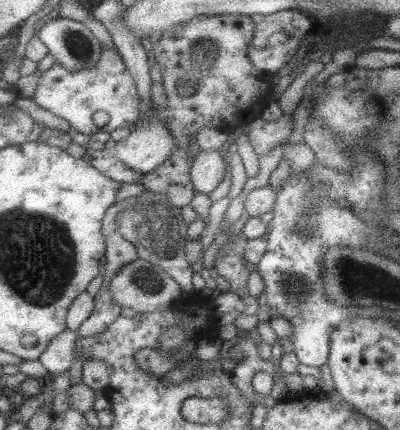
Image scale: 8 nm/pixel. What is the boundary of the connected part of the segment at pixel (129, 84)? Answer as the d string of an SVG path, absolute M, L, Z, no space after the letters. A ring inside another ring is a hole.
M105 48L101 61L95 67L89 69L75 71L57 61L51 69L44 72L37 71L35 74L40 76L39 85L34 96L35 102L55 115L66 119L73 128L84 134L91 136L100 134L100 132L116 132L120 128L132 128L138 122L138 114L142 114L142 108L140 108L143 100L141 92L138 91L138 84L134 80L133 72L129 69L123 54L118 48ZM100 110L111 115L110 124L104 127L100 127L94 122L94 116Z

